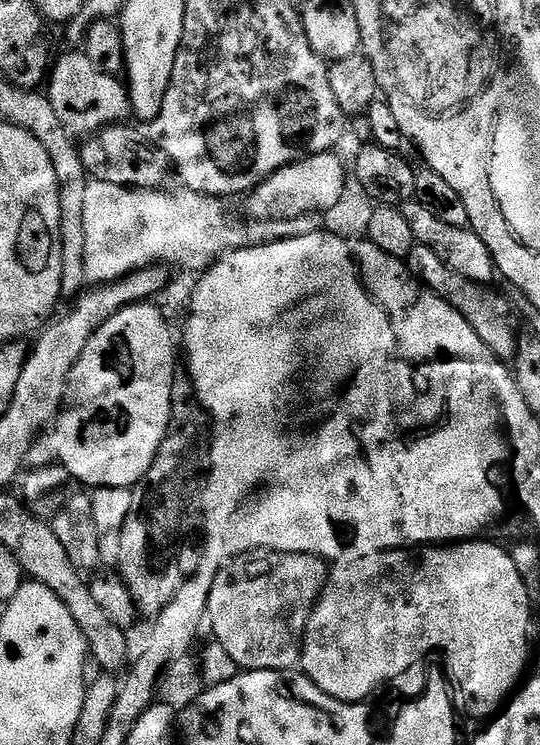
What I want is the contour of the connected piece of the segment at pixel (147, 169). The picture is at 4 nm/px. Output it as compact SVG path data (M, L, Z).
M127 123L111 124L95 132L79 145L82 166L86 166L92 180L110 182L123 188L163 189L174 172L174 165L161 148L153 146L136 128L127 128Z

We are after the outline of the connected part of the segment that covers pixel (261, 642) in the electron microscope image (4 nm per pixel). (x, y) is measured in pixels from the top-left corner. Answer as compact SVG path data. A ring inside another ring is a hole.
M256 548L252 552L244 552L240 556L236 556L231 562L224 567L223 570L214 578L214 584L210 590L210 598L208 599L208 614L206 617L207 627L212 627L215 643L222 646L222 650L226 650L230 654L230 658L234 658L237 669L253 672L254 670L278 670L279 672L287 672L295 669L300 663L300 645L304 643L304 630L308 625L308 614L315 606L320 597L320 593L324 588L324 581L327 580L329 569L326 567L325 561L318 556L310 554L302 554L301 552L275 552L269 548Z

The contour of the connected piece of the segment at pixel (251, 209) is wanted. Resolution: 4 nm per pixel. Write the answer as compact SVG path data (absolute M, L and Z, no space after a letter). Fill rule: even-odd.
M332 152L303 156L284 168L279 168L270 178L247 193L248 212L256 220L296 220L311 212L323 214L340 202L344 194L344 168Z

